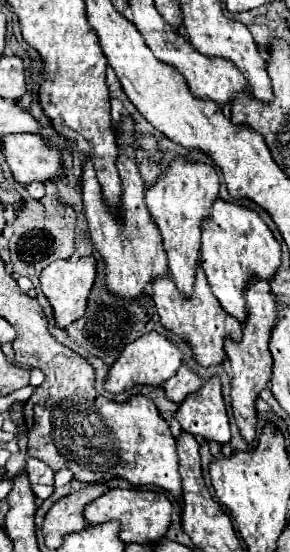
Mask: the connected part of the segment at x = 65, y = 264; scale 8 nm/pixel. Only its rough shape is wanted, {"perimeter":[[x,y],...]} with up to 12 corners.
{"perimeter":[[54,261],[40,289],[64,329],[86,311],[96,261]]}

